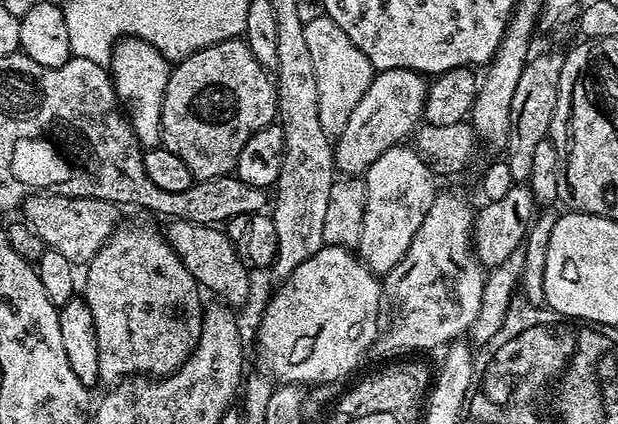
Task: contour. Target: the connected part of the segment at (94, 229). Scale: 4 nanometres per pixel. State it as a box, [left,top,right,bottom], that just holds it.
[22,193,121,265]

